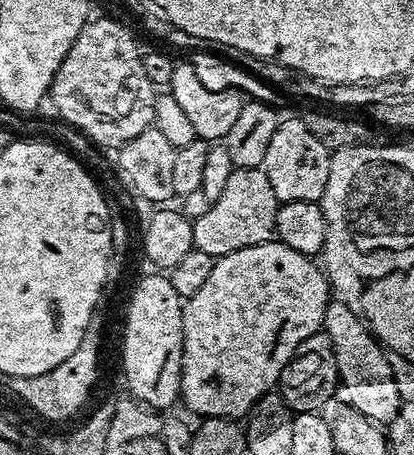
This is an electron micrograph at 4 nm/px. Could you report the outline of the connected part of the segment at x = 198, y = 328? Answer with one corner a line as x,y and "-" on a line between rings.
278,244
245,248
241,252
233,252
229,256
221,256
214,259
208,265
201,284
197,284
197,288
193,288
193,292
189,292
182,299
179,307
179,369
177,371
177,385
173,390
173,398
179,401
177,403
178,409
192,423
230,422
232,424
246,424
253,416
253,412
257,412
257,408
261,408
263,401
276,393
279,377
285,368
285,364
291,359
296,348
307,337
316,333
319,324
319,309
321,308
324,287
322,285
319,286
319,278
315,275
315,270
311,266
314,265
308,259
293,256
293,252
289,252
284,246

